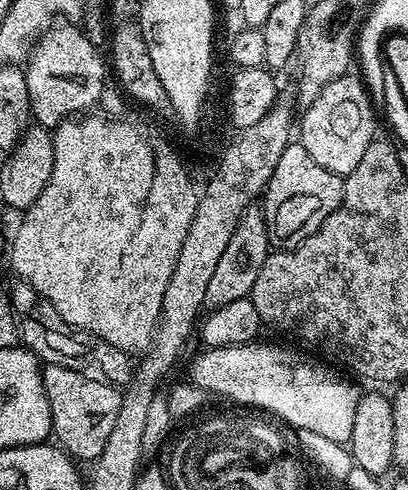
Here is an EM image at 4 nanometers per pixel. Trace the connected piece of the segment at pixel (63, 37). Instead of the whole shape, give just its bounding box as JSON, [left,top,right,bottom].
[25,22,109,130]

